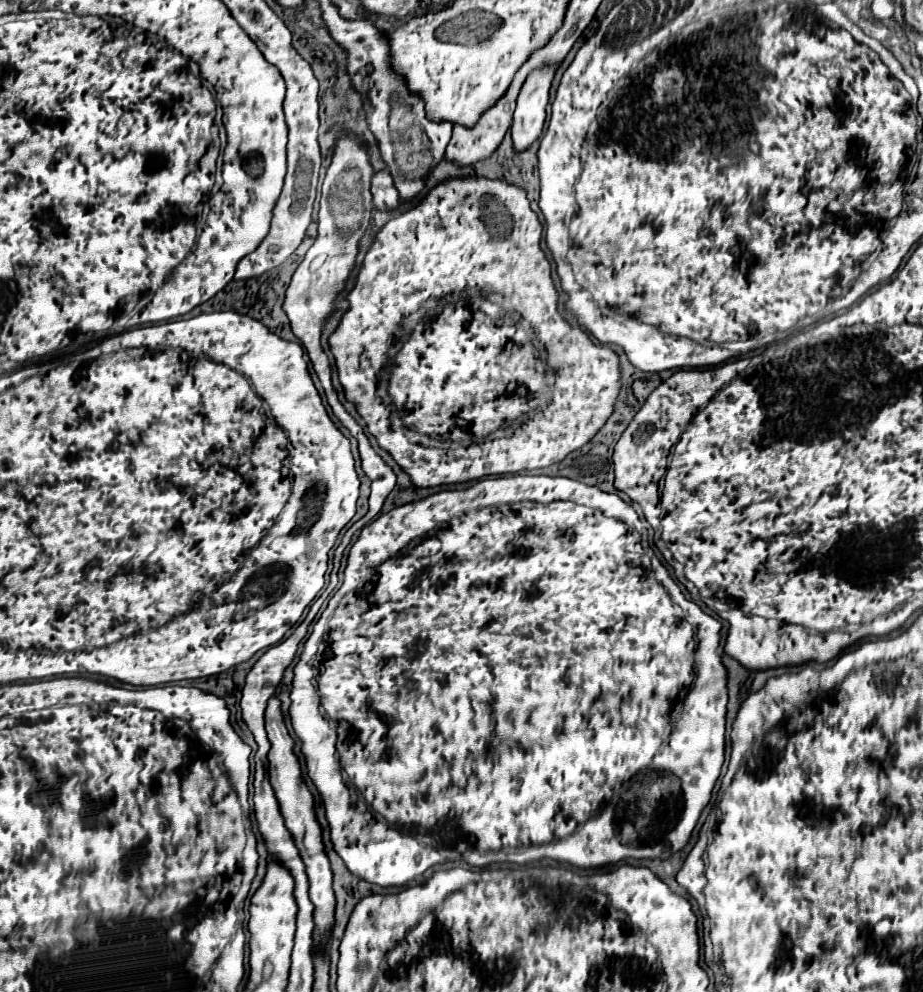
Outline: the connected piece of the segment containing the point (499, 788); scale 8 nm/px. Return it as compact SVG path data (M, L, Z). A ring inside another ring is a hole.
M509 475L481 479L469 485L467 489L437 491L419 501L395 507L361 529L359 539L349 551L343 585L333 593L321 617L313 625L301 661L295 665L289 709L295 735L303 743L301 751L305 755L307 775L321 793L327 811L333 847L353 875L381 887L401 887L413 881L415 877L421 877L433 865L445 861L461 859L473 867L487 867L491 863L505 861L527 865L539 859L555 859L559 863L569 863L579 869L593 869L629 857L665 859L687 845L703 807L711 799L711 791L721 773L725 757L727 671L717 655L721 623L715 617L703 613L697 603L685 599L679 585L669 577L669 573L657 577L657 569L661 569L663 565L649 551L643 551L641 535L635 529L639 526L639 515L635 513L632 505L623 501L619 495L605 493L599 487L589 487L567 477ZM693 641L697 649L697 677L693 673ZM311 663L317 669L317 687L313 683L313 677L309 677L309 673L313 673ZM321 703L329 719L337 725L337 729L341 723L347 723L353 729L353 733L347 735L347 741L337 741L337 747L329 719L321 711ZM341 767L361 793L357 793L351 785L345 783Z

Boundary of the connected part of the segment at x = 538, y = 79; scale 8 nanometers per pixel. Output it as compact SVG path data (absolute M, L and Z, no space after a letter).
M555 69L533 71L519 93L515 119L511 125L513 147L517 151L525 151L541 135L553 75L555 75Z

